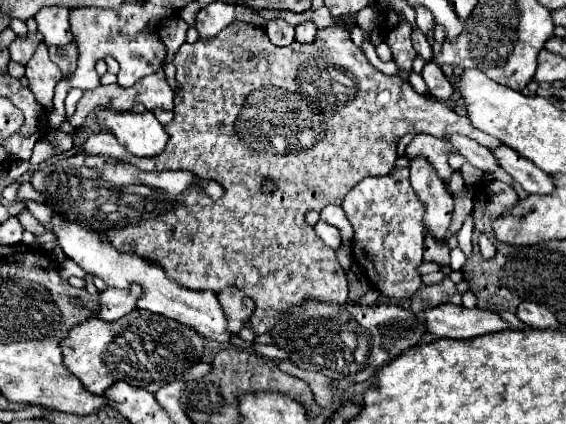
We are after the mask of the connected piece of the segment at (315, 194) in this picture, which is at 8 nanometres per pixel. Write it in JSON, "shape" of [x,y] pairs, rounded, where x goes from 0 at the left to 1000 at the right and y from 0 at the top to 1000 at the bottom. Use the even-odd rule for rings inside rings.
{"shape":[[[413,47],[410,57],[403,57],[389,80],[382,80],[378,90],[367,90],[367,94],[350,94],[343,104],[332,104],[325,99],[311,132],[307,132],[307,156],[311,156],[311,198],[314,198],[314,212],[307,222],[307,278],[300,292],[293,292],[297,302],[297,316],[300,316],[300,330],[297,330],[297,344],[293,354],[283,363],[283,368],[272,368],[272,373],[244,373],[244,368],[233,368],[226,358],[219,358],[219,349],[212,349],[212,340],[205,340],[205,325],[194,316],[194,311],[170,311],[170,316],[159,316],[148,335],[145,335],[145,358],[148,363],[184,363],[184,368],[198,368],[205,377],[216,377],[216,382],[226,382],[226,387],[237,387],[244,392],[247,401],[336,401],[339,410],[353,415],[353,420],[371,420],[371,425],[382,425],[389,434],[396,434],[399,443],[399,458],[392,472],[382,472],[375,476],[364,458],[357,458],[353,448],[332,448],[323,453],[311,467],[311,491],[307,500],[293,500],[293,505],[283,505],[276,509],[272,519],[254,519],[246,524],[240,533],[223,533],[223,538],[212,538],[212,542],[191,542],[187,552],[194,557],[198,575],[205,575],[205,590],[212,594],[233,594],[233,599],[244,599],[244,604],[258,604],[265,608],[276,627],[283,627],[300,656],[318,656],[325,665],[318,665],[322,675],[329,675],[332,684],[375,684],[375,689],[389,689],[410,670],[417,670],[424,684],[435,689],[435,698],[442,698],[449,712],[452,712],[452,741],[445,745],[442,755],[442,774],[452,778],[452,792],[456,788],[466,788],[473,783],[473,774],[481,774],[481,764],[488,759],[488,745],[495,745],[495,736],[509,736],[509,726],[519,726],[523,717],[537,717],[537,708],[572,708],[580,717],[608,717],[615,708],[615,670],[611,670],[611,642],[604,637],[604,627],[597,623],[594,604],[590,604],[590,590],[583,580],[576,580],[565,557],[558,552],[555,533],[548,533],[541,519],[537,519],[537,505],[544,495],[569,495],[572,486],[580,481],[604,481],[604,467],[611,462],[615,448],[622,448],[622,439],[629,439],[640,420],[647,415],[682,415],[693,392],[696,392],[696,377],[700,377],[700,340],[703,330],[721,316],[721,311],[731,311],[731,316],[760,316],[760,321],[770,321],[770,325],[788,325],[795,316],[816,316],[816,321],[827,321],[834,330],[841,330],[845,340],[852,344],[862,344],[862,349],[880,349],[887,344],[883,330],[876,330],[873,321],[862,321],[855,311],[848,311],[845,302],[834,302],[834,288],[827,283],[827,274],[809,274],[788,241],[777,241],[763,226],[742,226],[731,217],[731,208],[724,203],[724,193],[717,184],[707,184],[707,179],[682,179],[675,175],[671,165],[664,165],[650,142],[647,132],[640,127],[636,113],[629,113],[629,104],[618,94],[618,80],[608,61],[580,61],[572,71],[562,71],[558,80],[558,94],[551,104],[527,104],[527,99],[516,99],[512,108],[502,108],[502,113],[491,113],[484,108],[470,75],[459,71],[459,66],[449,66],[435,52],[424,52],[424,47]],[[466,420],[481,420],[488,429],[488,453],[481,458],[466,458],[459,448],[459,429]]]}

